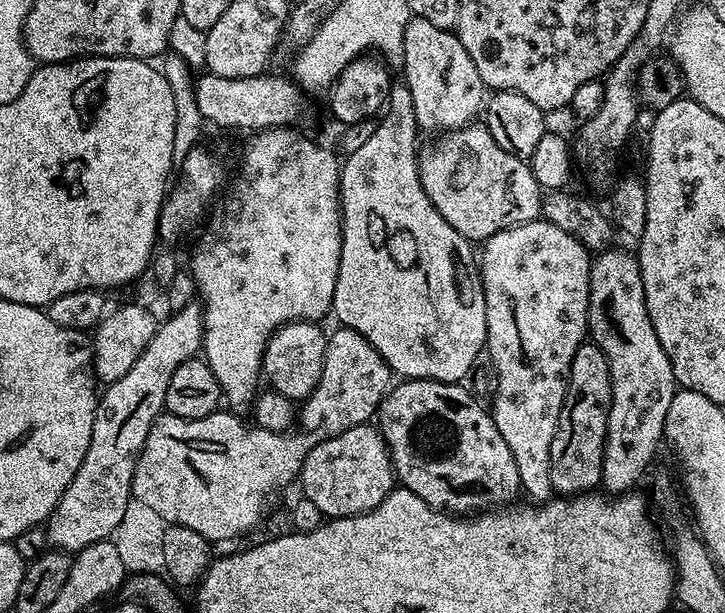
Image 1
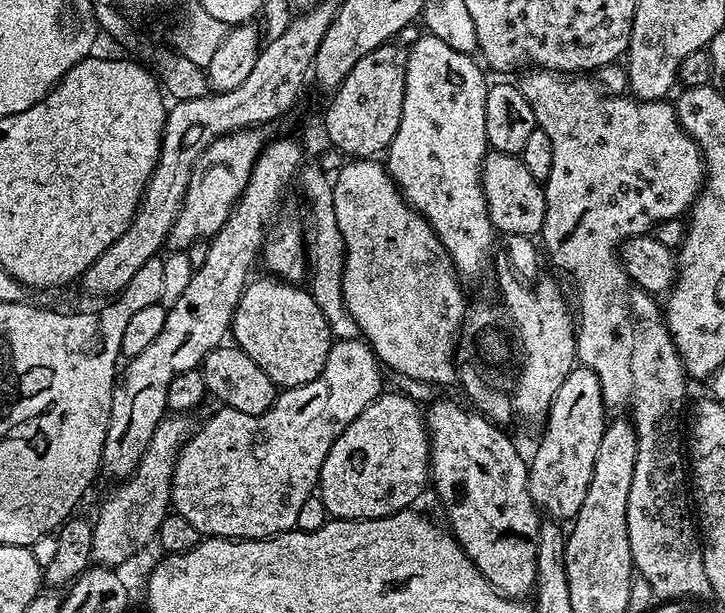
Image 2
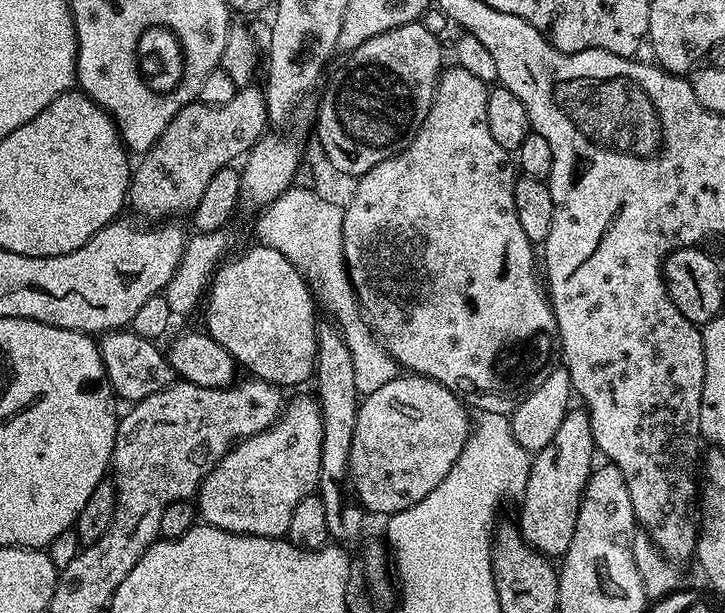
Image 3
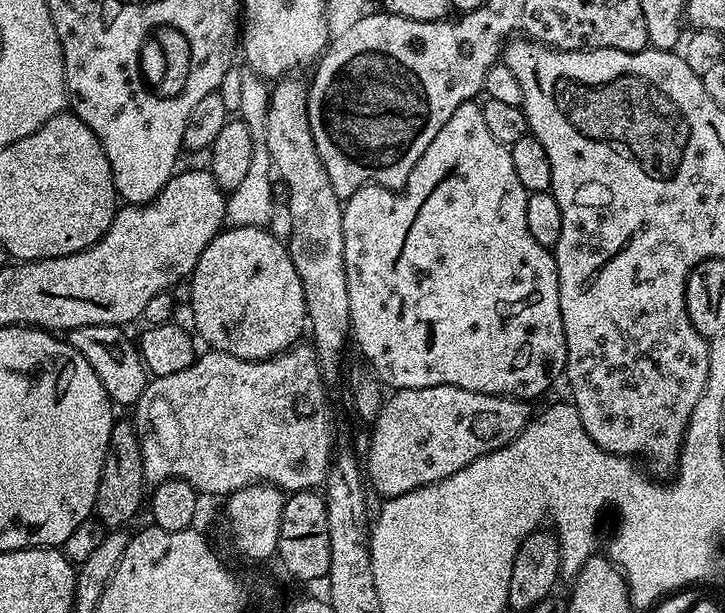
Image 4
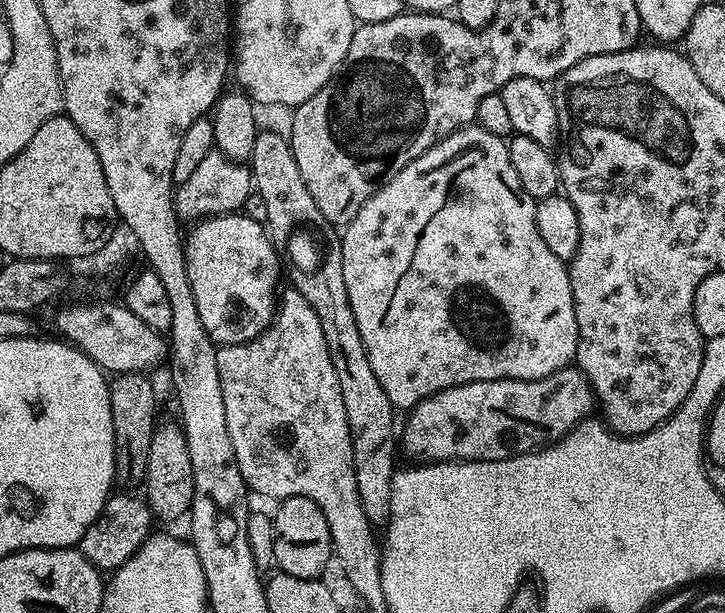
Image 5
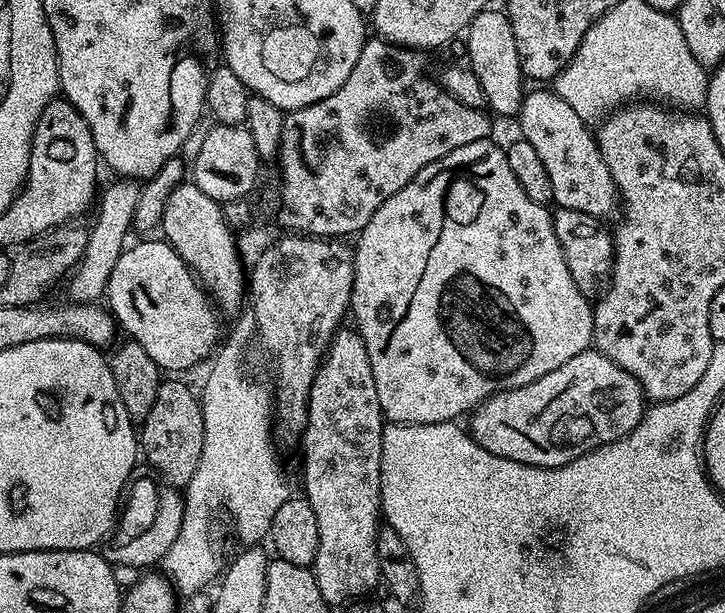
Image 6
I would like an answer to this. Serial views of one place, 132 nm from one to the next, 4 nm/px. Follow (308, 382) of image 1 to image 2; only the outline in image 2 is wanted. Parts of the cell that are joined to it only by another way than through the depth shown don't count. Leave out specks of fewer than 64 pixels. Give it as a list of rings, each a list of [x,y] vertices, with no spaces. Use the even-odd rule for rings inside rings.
[[[264,274],[261,280],[255,280],[245,284],[236,311],[232,314],[230,336],[236,339],[233,340],[235,347],[241,348],[260,367],[262,374],[275,382],[277,389],[301,388],[306,382],[314,382],[314,378],[322,374],[322,366],[326,366],[326,358],[334,343],[326,316],[307,287],[268,274]]]

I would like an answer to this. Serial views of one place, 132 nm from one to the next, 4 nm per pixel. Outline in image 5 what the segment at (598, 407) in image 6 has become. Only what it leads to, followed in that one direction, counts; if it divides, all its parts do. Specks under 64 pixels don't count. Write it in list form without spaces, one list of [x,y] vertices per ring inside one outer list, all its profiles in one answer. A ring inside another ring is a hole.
[[[569,366],[560,368],[554,374],[537,380],[475,380],[469,384],[459,384],[453,388],[443,388],[442,391],[428,396],[422,402],[418,402],[407,413],[408,421],[402,424],[402,452],[409,456],[412,462],[459,462],[461,460],[505,460],[511,456],[521,456],[527,452],[534,452],[537,448],[546,448],[555,444],[563,436],[568,435],[581,420],[589,415],[594,408],[594,393],[590,382],[580,373],[579,368]]]

